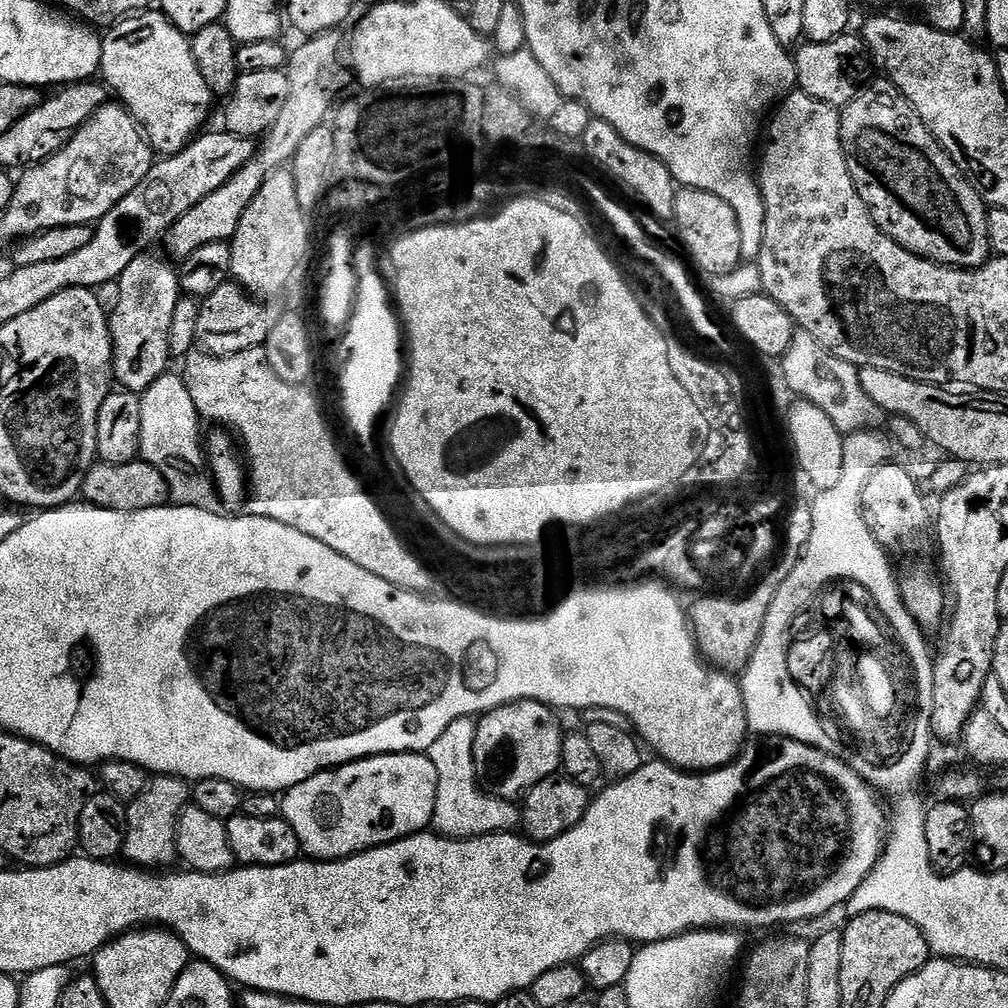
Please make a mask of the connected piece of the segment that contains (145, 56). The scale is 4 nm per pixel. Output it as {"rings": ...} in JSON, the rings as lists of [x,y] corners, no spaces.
{"rings":[[[145,10],[133,14],[111,25],[105,32],[108,33],[103,33],[100,42],[102,58],[99,75],[103,83],[111,89],[115,99],[128,109],[128,113],[140,125],[152,146],[153,153],[165,157],[181,152],[205,127],[204,119],[207,118],[208,111],[214,103],[210,86],[206,86],[206,78],[202,78],[201,72],[198,71],[198,62],[194,60],[191,39],[177,30],[159,10]]]}

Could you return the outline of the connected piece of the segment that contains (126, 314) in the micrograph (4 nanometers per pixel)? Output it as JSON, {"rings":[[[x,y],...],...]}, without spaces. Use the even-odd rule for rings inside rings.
{"rings":[[[151,251],[143,252],[121,274],[118,281],[120,293],[117,294],[117,304],[110,308],[108,329],[112,335],[112,375],[115,383],[123,391],[142,394],[149,386],[169,371],[170,364],[170,321],[174,318],[174,306],[182,299],[180,291],[180,273],[174,267],[173,261],[163,255],[152,256]]]}

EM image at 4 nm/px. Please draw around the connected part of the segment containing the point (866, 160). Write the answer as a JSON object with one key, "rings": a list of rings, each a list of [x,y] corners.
{"rings":[[[878,80],[869,83],[840,113],[840,137],[846,166],[870,218],[874,218],[880,231],[898,242],[898,246],[923,260],[932,260],[949,268],[981,268],[993,255],[984,197],[948,157],[944,147],[935,140],[930,129],[921,122],[910,102],[905,100],[891,80]]]}

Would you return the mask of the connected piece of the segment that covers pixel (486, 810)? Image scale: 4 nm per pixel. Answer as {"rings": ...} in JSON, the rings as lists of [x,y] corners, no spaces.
{"rings":[[[473,717],[450,722],[442,738],[434,742],[430,755],[438,770],[438,794],[431,827],[450,840],[473,840],[475,836],[489,836],[495,832],[516,832],[522,824],[522,812],[513,801],[499,800],[480,787],[476,779],[474,738],[477,721]]]}

